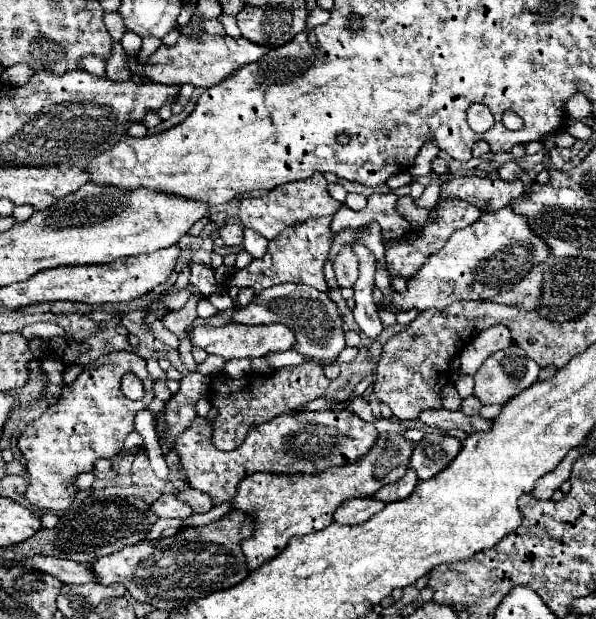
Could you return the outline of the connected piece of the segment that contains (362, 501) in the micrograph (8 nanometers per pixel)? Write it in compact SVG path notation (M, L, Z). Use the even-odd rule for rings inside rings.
M355 498L355 500L347 500L343 506L337 508L335 512L335 522L339 524L361 524L365 520L369 520L375 512L381 512L385 508L383 502L375 500L375 498Z

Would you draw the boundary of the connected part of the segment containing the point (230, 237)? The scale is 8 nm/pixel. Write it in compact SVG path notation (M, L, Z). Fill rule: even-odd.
M227 222L221 230L219 230L219 236L223 240L225 246L237 246L243 242L243 226L235 224L235 222Z

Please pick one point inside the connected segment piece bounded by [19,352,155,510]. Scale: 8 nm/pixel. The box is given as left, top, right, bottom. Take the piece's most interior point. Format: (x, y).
(92, 420)

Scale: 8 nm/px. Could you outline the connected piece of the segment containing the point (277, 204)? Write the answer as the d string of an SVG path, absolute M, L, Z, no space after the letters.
M315 172L315 176L311 176L307 180L291 182L291 184L281 184L279 188L273 188L271 192L263 194L263 196L241 200L239 220L243 222L243 226L253 228L255 232L265 236L267 240L273 240L275 236L279 236L283 232L283 228L301 224L301 222L305 222L309 218L333 216L339 208L341 208L341 204L337 200L333 200L329 196L329 192L327 192L325 176L321 172Z

